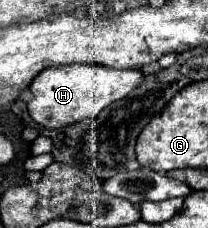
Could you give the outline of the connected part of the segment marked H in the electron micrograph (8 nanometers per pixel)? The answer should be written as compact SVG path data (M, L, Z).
M74 63L62 67L44 69L30 85L30 101L28 113L42 127L56 129L64 125L72 125L84 119L98 115L104 107L112 105L118 99L124 99L144 81L144 73L140 69L114 69L104 65L90 63Z

